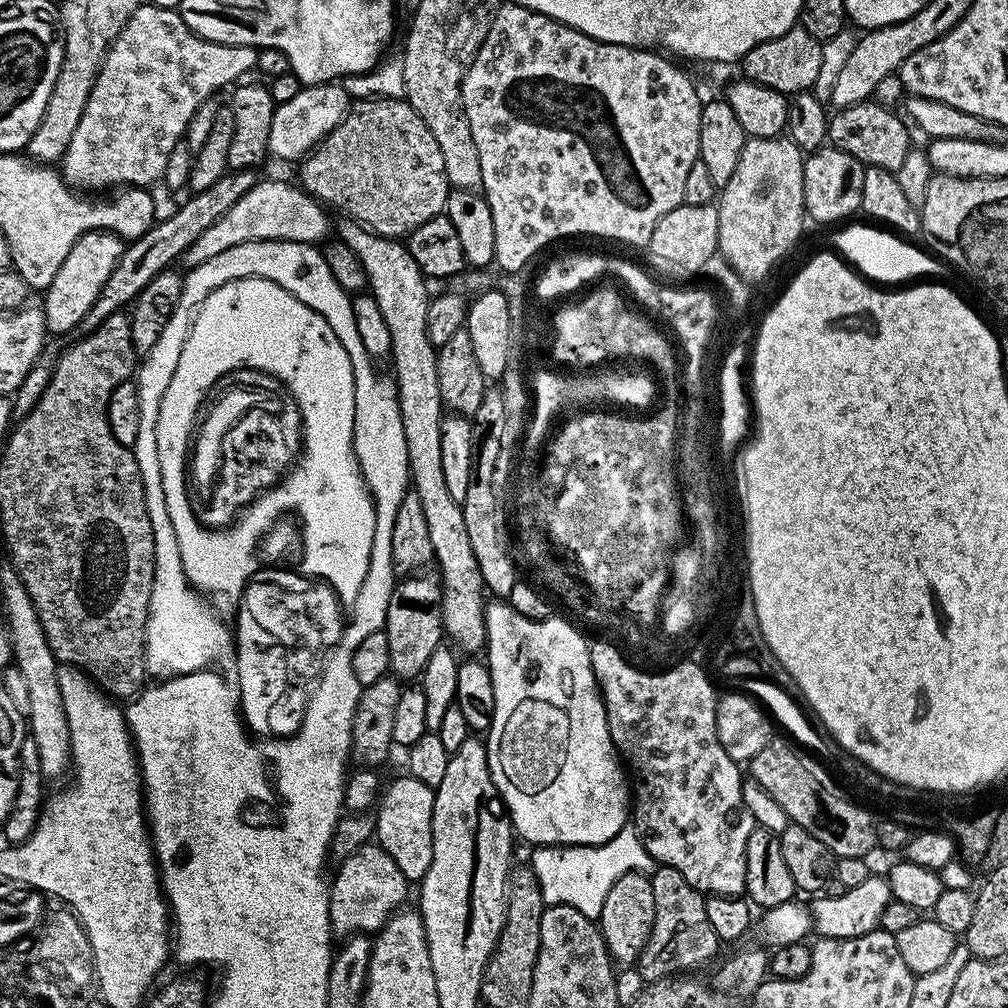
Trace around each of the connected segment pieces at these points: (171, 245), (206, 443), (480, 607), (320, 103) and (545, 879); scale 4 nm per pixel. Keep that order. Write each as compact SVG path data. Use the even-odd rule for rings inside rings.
M251 168L237 172L229 170L214 182L214 186L192 192L177 212L170 213L165 220L164 217L157 219L152 228L142 234L142 238L131 241L125 247L122 258L118 258L118 266L114 266L110 278L106 278L106 286L102 286L102 294L98 294L98 302L86 310L86 318L82 318L79 331L84 334L92 332L115 312L127 309L139 292L150 286L150 278L158 275L163 268L173 267L183 257L190 242L194 242L209 226L214 226L214 222L218 222L218 218L222 218L222 214L226 214L226 210L230 210L242 194L246 194L246 190L256 185L257 179L257 173Z
M248 366L246 370L234 372L232 368L225 369L209 389L201 393L202 399L198 402L196 422L189 431L189 436L184 440L184 454L181 456L181 477L184 479L183 496L188 500L188 512L192 521L196 521L196 527L202 532L218 533L218 530L204 520L204 512L208 506L212 506L214 492L218 490L218 484L222 480L224 464L220 462L220 452L224 450L226 436L238 428L252 412L266 412L274 418L282 418L284 402L288 402L292 408L297 406L294 398L286 394L286 388L278 384L276 375L266 370L258 370L254 366Z
M344 218L341 221L339 239L350 246L354 254L358 254L358 262L362 262L366 270L370 294L378 302L378 310L382 310L382 318L390 330L390 372L396 382L402 430L406 434L408 475L418 502L422 502L422 511L426 514L426 526L430 529L430 542L434 546L435 567L440 567L438 575L442 590L444 631L450 640L452 636L451 643L457 649L465 648L468 654L476 654L479 648L481 651L485 647L488 639L484 621L486 592L474 550L470 550L462 505L454 502L443 476L442 422L446 409L438 390L438 348L426 334L426 310L430 299L430 291L424 285L426 277L399 239L380 236L355 220Z
M329 82L301 87L300 92L290 98L290 102L276 105L274 122L270 122L269 153L280 160L303 161L317 144L340 125L349 111L350 97L343 83Z
M626 826L615 836L610 838L610 842L605 844L569 844L567 846L540 846L530 861L532 872L538 878L538 886L542 890L542 898L545 905L565 904L574 906L574 910L582 910L586 918L599 921L602 914L602 902L606 902L606 894L610 894L610 886L622 878L622 874L630 874L637 870L647 869L650 861L646 846L642 846L640 836L635 827Z

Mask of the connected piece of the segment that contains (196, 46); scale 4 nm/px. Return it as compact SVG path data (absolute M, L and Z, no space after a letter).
M150 2L141 3L140 7L134 10L130 22L126 22L122 34L118 34L115 42L108 47L104 61L100 63L98 78L94 82L94 90L90 90L90 98L86 98L86 110L82 110L82 118L74 130L74 138L70 138L70 146L66 146L66 154L62 161L62 175L64 181L68 183L68 187L84 194L100 194L103 193L100 192L103 188L112 188L111 190L119 189L121 186L148 188L155 180L156 183L163 181L166 162L170 158L170 150L174 150L174 146L185 139L187 124L190 122L190 118L194 117L198 106L211 96L217 95L221 91L219 88L226 87L225 89L227 89L229 86L235 85L241 78L247 77L244 75L256 68L256 53L257 49L255 48L239 48L233 44L219 44L203 40L201 36L194 34L194 30L190 30L190 26L186 26L186 22L180 17L177 9L159 8Z

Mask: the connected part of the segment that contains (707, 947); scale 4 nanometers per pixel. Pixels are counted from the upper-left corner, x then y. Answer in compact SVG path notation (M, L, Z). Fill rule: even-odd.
M657 867L651 873L654 886L654 926L650 938L640 952L638 969L644 982L667 980L677 974L687 973L687 968L696 968L704 964L719 948L722 941L714 934L710 918L706 918L706 896L699 892L678 870Z

